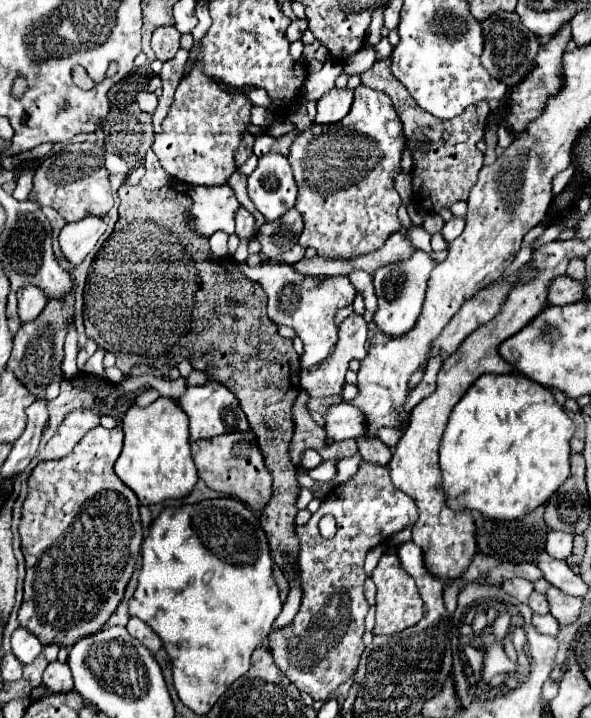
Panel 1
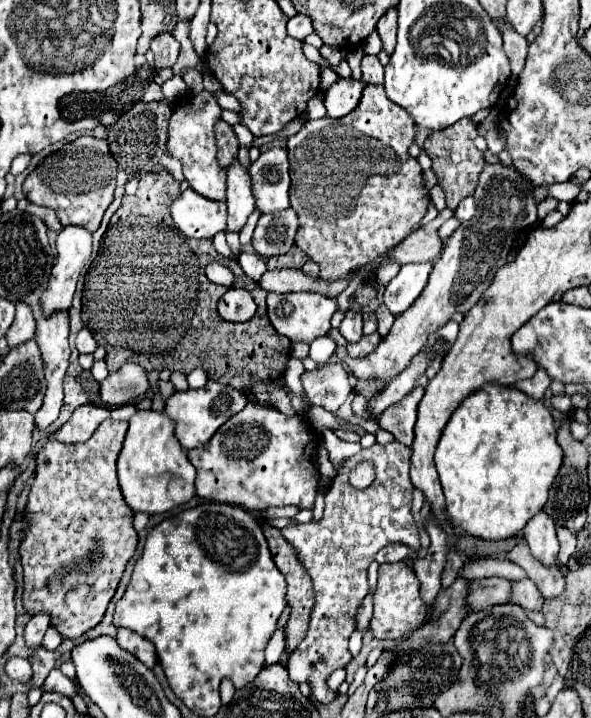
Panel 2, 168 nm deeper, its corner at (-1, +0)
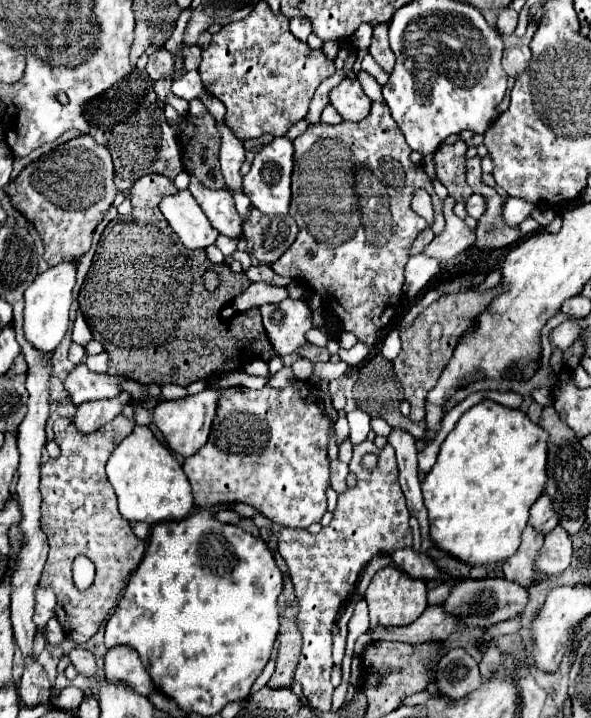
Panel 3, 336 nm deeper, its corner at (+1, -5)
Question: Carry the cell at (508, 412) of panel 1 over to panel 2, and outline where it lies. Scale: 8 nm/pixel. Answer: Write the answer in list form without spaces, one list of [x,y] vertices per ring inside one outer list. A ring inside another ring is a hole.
[[[486,383],[460,403],[446,423],[438,449],[436,469],[446,497],[446,513],[454,525],[480,539],[506,539],[524,529],[528,519],[544,509],[550,485],[562,467],[562,449],[556,441],[556,423],[552,411],[540,399],[526,395],[516,387]]]

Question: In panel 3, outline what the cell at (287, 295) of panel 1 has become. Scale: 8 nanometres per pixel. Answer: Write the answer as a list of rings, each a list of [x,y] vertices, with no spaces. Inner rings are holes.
[[[286,298],[278,304],[266,304],[260,314],[266,338],[280,356],[306,344],[304,334],[312,328],[312,314],[304,300]]]

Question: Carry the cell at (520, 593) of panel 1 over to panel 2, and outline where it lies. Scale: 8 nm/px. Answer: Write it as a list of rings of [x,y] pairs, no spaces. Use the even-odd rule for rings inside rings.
[[[488,577],[488,579],[476,579],[470,585],[470,611],[486,609],[498,603],[510,603],[512,599],[512,583],[504,577]]]

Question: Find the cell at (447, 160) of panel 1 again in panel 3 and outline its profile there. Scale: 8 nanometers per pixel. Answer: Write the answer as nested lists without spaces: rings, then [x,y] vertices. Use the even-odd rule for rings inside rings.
[[[458,140],[452,146],[442,144],[434,154],[436,176],[448,188],[450,196],[456,198],[456,202],[468,200],[474,194],[466,182],[466,174],[464,174],[466,156],[464,154],[466,154],[466,144],[462,140]]]

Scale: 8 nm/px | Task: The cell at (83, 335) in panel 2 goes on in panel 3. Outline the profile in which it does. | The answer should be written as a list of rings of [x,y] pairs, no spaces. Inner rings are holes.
[[[80,310],[76,312],[76,322],[74,322],[72,340],[78,342],[78,344],[82,344],[82,346],[86,346],[86,344],[92,340],[92,332],[90,332],[90,328],[88,328],[88,324],[86,324],[86,320],[84,320],[84,316],[82,316]]]

